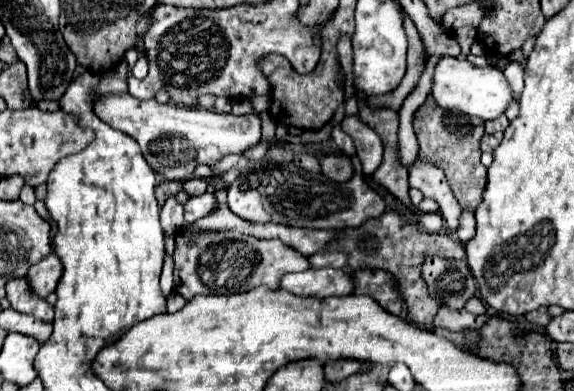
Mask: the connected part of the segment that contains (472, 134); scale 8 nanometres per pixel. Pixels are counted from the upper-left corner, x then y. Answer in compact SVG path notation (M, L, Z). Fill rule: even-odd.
M426 98L426 102L414 112L414 132L420 146L418 160L442 168L460 206L468 212L476 212L478 204L482 202L482 192L486 188L486 168L480 162L484 120L470 118L460 112L442 110L432 98Z

